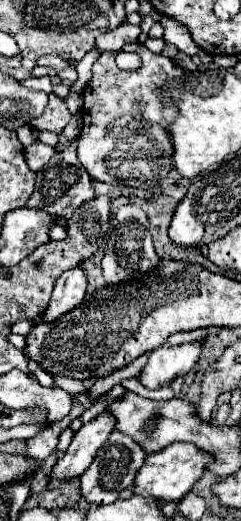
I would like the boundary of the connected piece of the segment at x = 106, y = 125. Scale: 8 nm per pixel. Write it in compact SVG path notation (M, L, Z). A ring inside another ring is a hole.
M123 45L123 51L137 53L141 57L141 67L137 71L121 71L115 63L115 51L103 53L93 65L93 77L83 89L83 131L79 135L79 161L85 165L89 175L95 181L105 181L113 185L129 185L151 189L157 181L165 179L173 167L173 141L169 133L169 125L177 119L177 105L163 93L163 87L173 77L183 77L185 69L179 67L173 59L165 55L151 53L145 45Z

